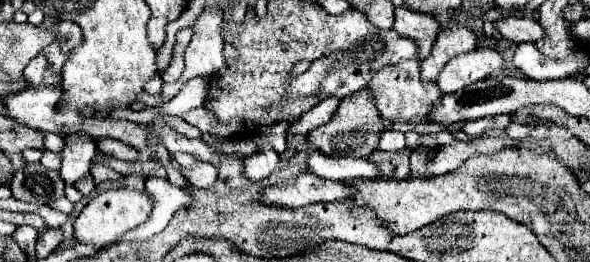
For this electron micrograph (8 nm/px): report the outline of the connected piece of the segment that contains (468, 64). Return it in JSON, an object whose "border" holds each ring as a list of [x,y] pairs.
{"border":[[[475,48],[467,54],[453,56],[441,70],[437,84],[443,94],[453,94],[477,80],[499,76],[505,60],[493,48]]]}

